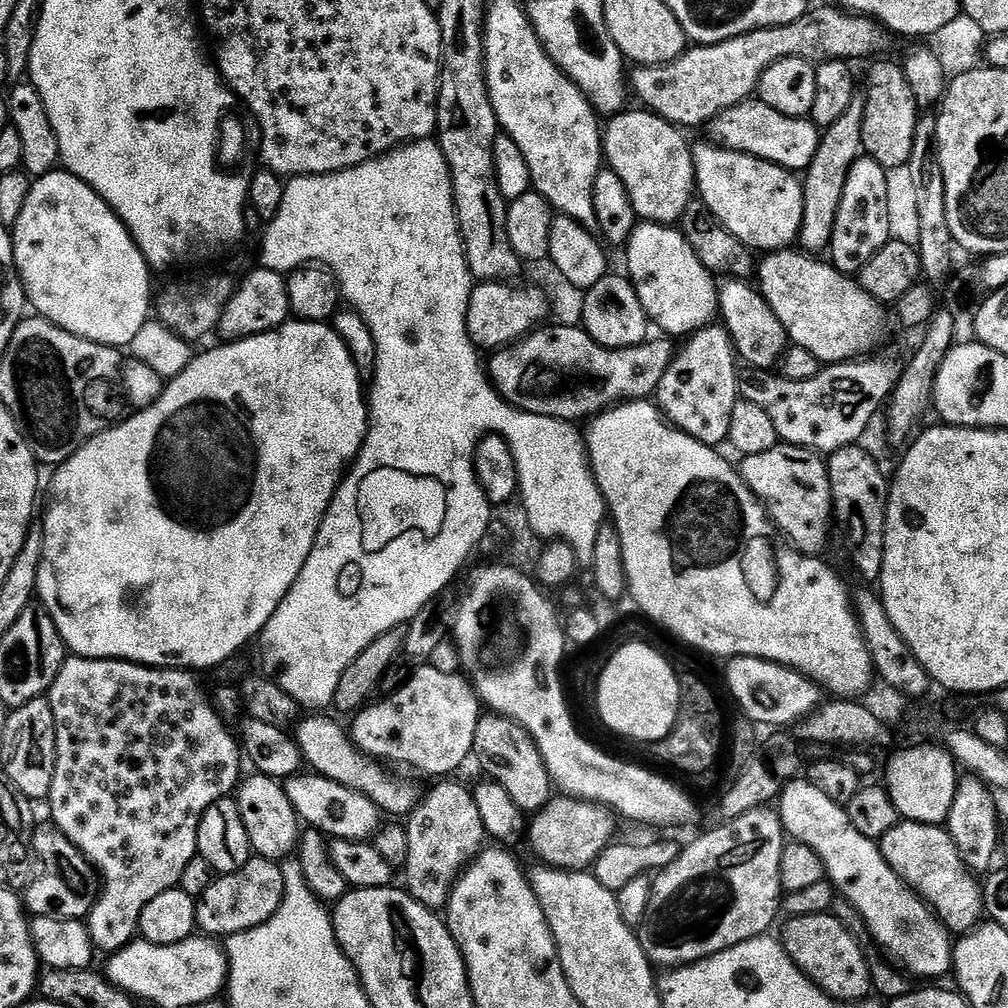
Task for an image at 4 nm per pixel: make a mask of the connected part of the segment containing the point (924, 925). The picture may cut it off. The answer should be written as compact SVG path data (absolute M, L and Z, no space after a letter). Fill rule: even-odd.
M795 778L789 781L778 797L778 811L780 821L784 824L785 833L795 843L810 846L818 858L822 858L827 879L833 889L845 900L852 904L853 910L864 920L867 935L876 939L876 944L885 952L889 961L895 962L909 977L925 976L925 981L936 982L939 976L944 976L953 971L952 949L954 947L953 933L949 932L946 925L940 921L939 916L930 907L928 901L912 889L886 862L880 853L877 841L866 838L854 830L847 811L841 805L830 802L818 786L814 786L806 778Z

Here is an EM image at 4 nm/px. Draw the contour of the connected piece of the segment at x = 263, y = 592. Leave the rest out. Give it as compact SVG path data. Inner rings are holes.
M296 320L281 324L273 332L263 332L257 336L248 336L244 340L224 342L221 348L212 348L209 352L193 355L190 366L182 370L173 380L167 381L161 396L148 408L139 409L134 415L129 415L123 422L98 433L93 440L87 440L65 464L59 465L52 476L52 493L48 496L48 513L42 517L44 525L44 549L42 550L42 562L38 570L39 603L47 608L50 618L54 618L54 626L58 626L58 634L64 639L64 647L71 655L85 656L87 660L131 660L133 664L142 664L150 668L178 668L181 670L197 670L196 668L216 668L224 664L239 648L244 648L248 643L255 641L263 632L266 622L278 610L282 598L294 586L298 574L302 574L302 566L306 566L306 558L310 558L310 550L316 541L318 530L322 526L324 516L336 497L336 490L340 487L341 480L346 475L346 469L360 453L364 439L368 433L370 419L370 404L366 399L366 388L360 385L362 374L350 354L350 350L338 338L338 334L327 323L313 322L310 320Z

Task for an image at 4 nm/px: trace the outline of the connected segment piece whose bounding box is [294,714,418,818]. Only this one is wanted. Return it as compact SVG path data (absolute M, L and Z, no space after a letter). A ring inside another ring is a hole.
M308 714L308 717L294 730L296 744L300 747L300 754L305 765L308 764L313 773L325 776L342 786L355 792L363 792L370 797L379 807L381 813L388 812L392 818L404 818L416 807L417 797L412 797L412 792L404 784L391 780L383 772L381 765L364 755L352 743L349 733L336 720L324 716L328 714ZM401 816L401 817L400 817Z

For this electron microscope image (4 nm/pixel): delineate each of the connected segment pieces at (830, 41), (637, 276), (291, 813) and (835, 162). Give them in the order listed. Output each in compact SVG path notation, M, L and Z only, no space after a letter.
M839 7L816 8L804 12L789 24L774 26L773 28L759 28L717 44L689 47L679 58L668 64L646 64L636 66L630 72L630 92L641 100L647 111L653 112L663 120L668 120L681 130L700 128L711 125L712 119L722 110L730 110L730 106L738 106L743 100L749 99L759 89L762 74L774 62L782 58L802 58L811 60L813 65L822 64L826 60L843 60L853 62L874 51L880 44L881 25L867 17L853 16Z
M640 222L628 239L626 251L628 251L627 275L636 288L644 313L655 327L657 324L664 331L661 333L672 338L677 338L676 336L684 338L696 329L713 323L718 312L718 284L717 281L712 281L715 280L713 273L709 272L708 267L700 261L698 254L694 254L683 232L667 224Z
M245 775L241 779L234 793L238 814L242 814L242 826L246 826L246 834L255 855L262 856L265 860L283 861L297 851L302 831L301 821L290 798L285 794L281 781L271 780L269 776L251 775Z
M862 96L852 98L846 112L838 118L838 121L831 124L821 133L819 148L814 156L814 161L808 169L805 169L802 183L803 188L803 222L800 227L799 243L805 249L816 250L812 248L827 247L831 243L834 222L837 218L838 206L841 204L842 191L845 190L846 174L849 173L849 167L859 159L863 153L862 144L862 122L865 120L865 100Z

